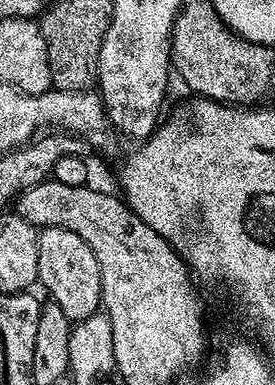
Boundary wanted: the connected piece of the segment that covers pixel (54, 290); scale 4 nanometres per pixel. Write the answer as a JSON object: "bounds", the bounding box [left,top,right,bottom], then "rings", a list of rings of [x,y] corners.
{"bounds":[37,227,103,324],"rings":[[[45,227],[39,231],[39,244],[37,245],[37,273],[39,274],[37,283],[41,288],[48,291],[50,302],[61,305],[61,310],[65,312],[65,317],[69,317],[72,324],[77,324],[82,319],[88,319],[90,315],[98,315],[101,311],[103,294],[101,293],[101,269],[97,265],[97,257],[93,257],[93,249],[64,227]]]}

